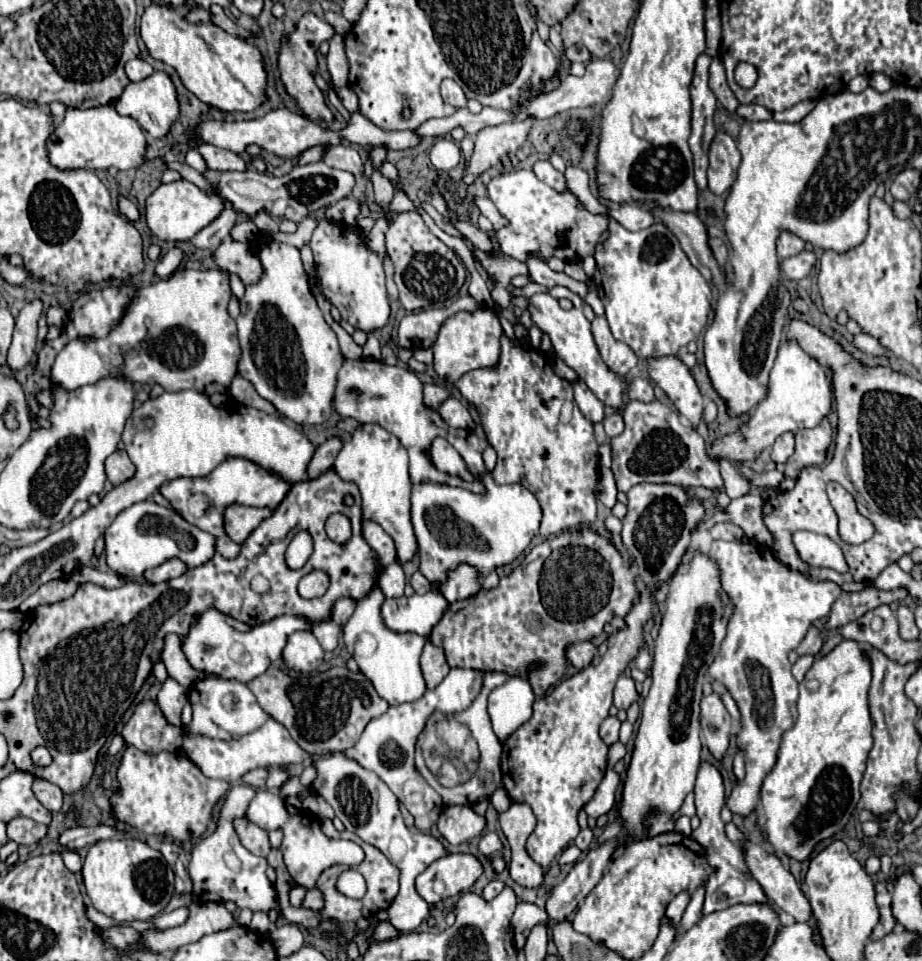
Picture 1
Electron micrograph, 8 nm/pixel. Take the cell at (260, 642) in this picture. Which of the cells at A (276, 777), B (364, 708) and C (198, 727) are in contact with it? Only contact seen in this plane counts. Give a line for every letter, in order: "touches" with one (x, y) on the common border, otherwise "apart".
A: apart
B: touches (258, 675)
C: touches (226, 678)

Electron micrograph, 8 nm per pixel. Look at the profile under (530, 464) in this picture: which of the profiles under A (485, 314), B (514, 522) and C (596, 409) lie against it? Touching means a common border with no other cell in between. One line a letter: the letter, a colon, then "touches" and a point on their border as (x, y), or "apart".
A: touches (484, 367)
B: touches (528, 491)
C: touches (583, 415)

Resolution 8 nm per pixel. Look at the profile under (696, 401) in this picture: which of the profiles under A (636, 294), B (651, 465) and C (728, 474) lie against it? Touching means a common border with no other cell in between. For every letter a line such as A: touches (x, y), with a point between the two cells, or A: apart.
A: touches (660, 355)
B: touches (681, 415)
C: apart

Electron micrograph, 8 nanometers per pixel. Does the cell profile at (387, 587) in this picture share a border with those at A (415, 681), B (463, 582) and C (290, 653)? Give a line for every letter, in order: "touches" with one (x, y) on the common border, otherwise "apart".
A: touches (381, 591)
B: apart
C: apart

